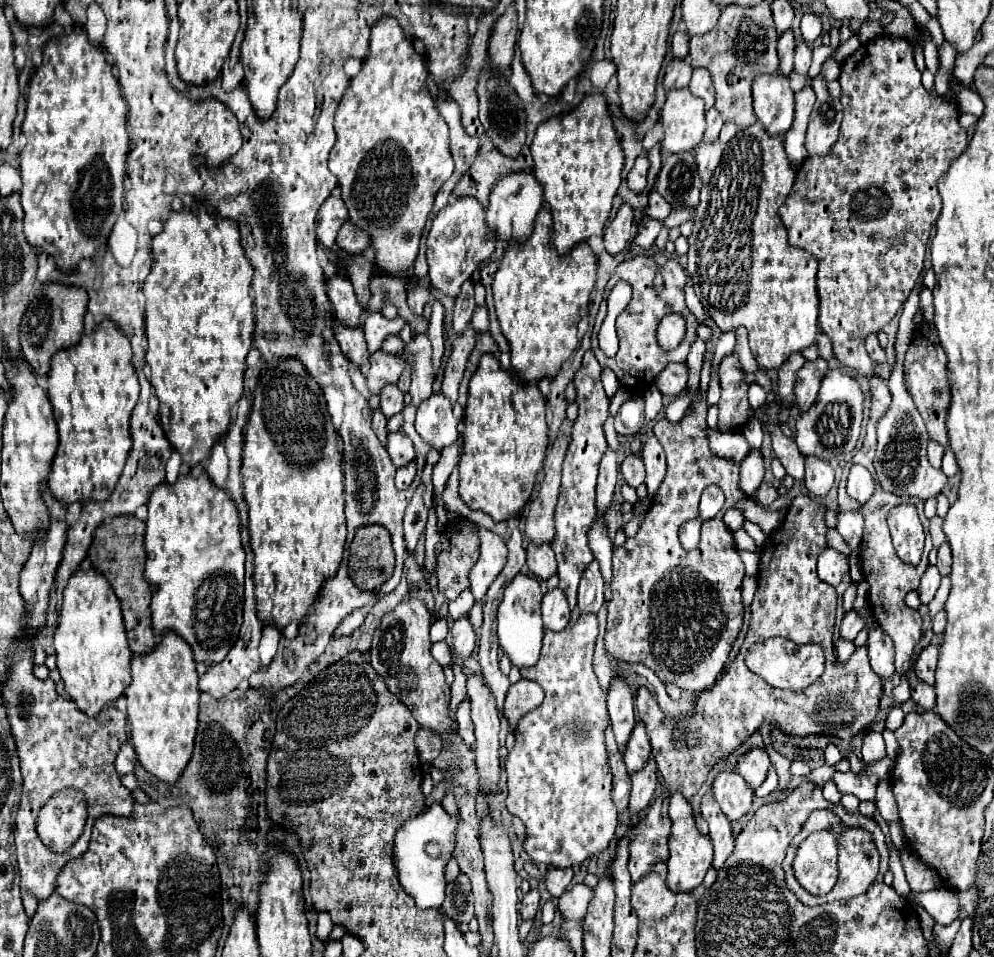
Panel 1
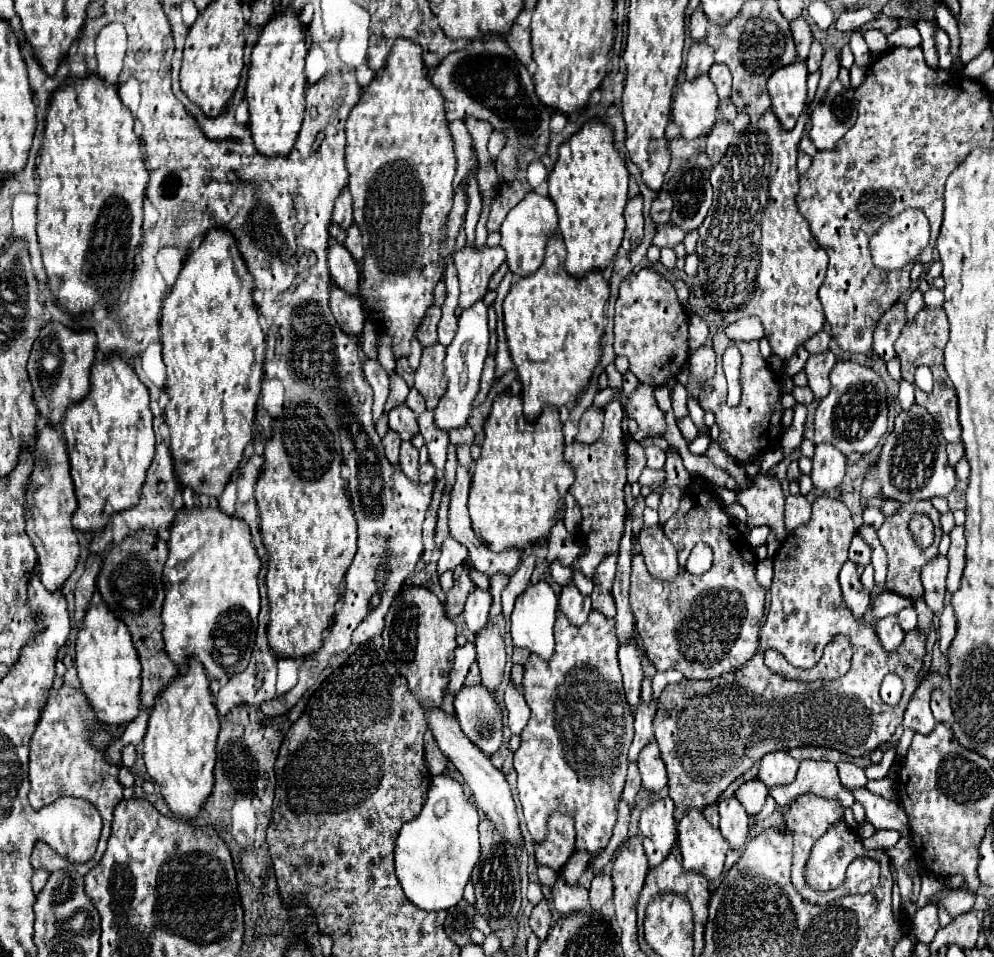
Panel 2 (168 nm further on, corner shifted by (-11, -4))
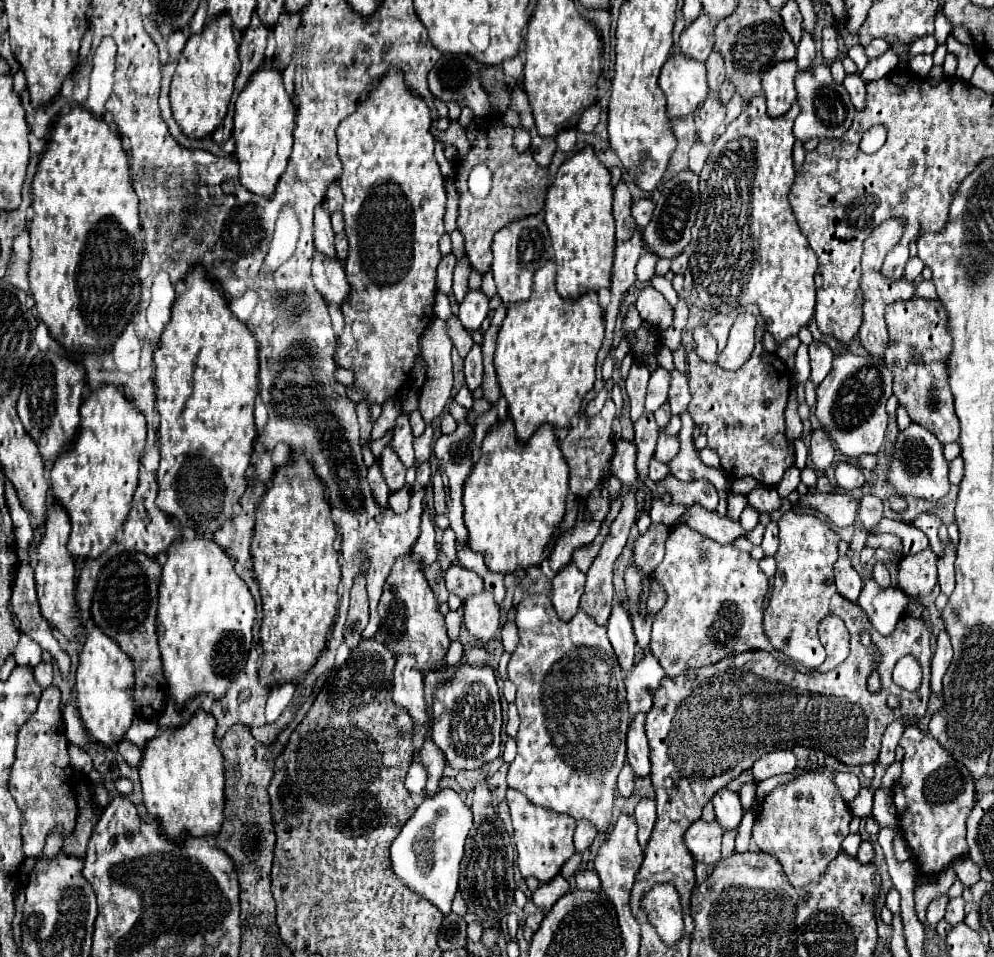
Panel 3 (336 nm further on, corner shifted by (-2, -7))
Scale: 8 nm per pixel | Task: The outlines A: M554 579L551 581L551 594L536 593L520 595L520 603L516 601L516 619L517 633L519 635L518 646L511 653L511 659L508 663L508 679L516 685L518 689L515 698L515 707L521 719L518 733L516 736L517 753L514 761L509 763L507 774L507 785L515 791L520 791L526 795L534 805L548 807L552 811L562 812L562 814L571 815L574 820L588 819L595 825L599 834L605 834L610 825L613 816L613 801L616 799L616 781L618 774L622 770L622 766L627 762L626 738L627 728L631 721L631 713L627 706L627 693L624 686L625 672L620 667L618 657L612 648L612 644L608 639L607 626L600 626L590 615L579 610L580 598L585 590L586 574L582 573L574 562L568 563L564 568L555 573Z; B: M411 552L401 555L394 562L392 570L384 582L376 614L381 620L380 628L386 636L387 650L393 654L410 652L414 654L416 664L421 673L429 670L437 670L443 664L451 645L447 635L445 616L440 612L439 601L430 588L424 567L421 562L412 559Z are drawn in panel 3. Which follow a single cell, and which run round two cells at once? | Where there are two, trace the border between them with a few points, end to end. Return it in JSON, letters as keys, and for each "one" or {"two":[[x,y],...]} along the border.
{"A":{"two":[[551,594],[550,600],[553,609],[563,620],[568,620],[578,609]]},"B":"one"}

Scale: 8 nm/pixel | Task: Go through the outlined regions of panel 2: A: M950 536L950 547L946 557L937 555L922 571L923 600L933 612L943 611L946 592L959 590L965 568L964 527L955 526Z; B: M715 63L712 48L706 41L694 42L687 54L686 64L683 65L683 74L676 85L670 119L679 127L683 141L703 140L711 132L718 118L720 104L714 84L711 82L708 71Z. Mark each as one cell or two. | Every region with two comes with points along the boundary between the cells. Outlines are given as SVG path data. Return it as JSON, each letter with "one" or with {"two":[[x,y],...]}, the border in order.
{"A":{"two":[[946,556],[948,562],[945,581],[946,591]]},"B":{"two":[[707,73],[696,75],[692,79],[682,76]]}}

